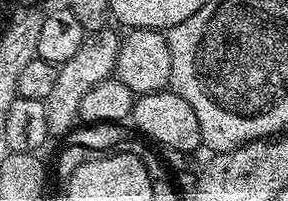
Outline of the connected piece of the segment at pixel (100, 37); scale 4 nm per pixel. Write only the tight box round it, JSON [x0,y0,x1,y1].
[44,27,122,137]

